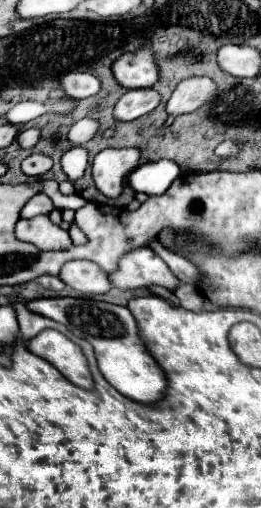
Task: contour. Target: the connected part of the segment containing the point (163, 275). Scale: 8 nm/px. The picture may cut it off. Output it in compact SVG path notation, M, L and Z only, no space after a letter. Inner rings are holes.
M139 246L123 254L109 280L119 290L149 290L151 286L177 290L181 286L181 280L175 278L169 266L149 246Z

